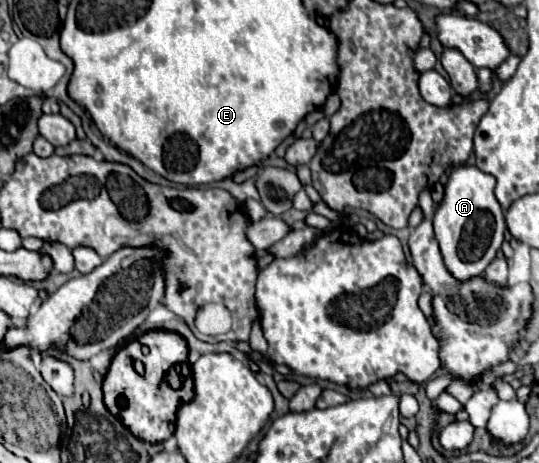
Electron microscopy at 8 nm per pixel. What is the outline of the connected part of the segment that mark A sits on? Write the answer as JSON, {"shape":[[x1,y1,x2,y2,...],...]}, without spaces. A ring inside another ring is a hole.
{"shape":[[476,166,452,168,444,190,444,200,438,204,434,214,434,234,440,244,444,264,460,282,482,276,502,246,506,222,504,212,494,196,494,184,494,176,478,170]]}

